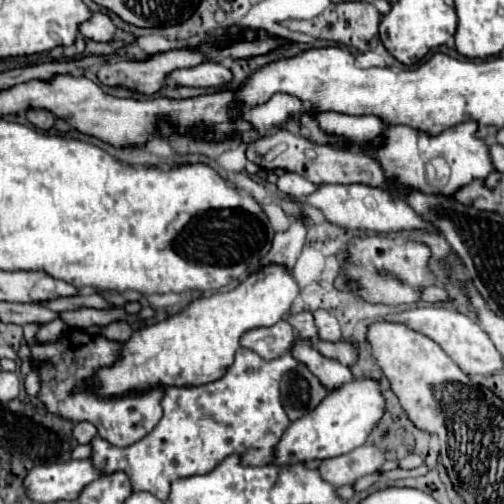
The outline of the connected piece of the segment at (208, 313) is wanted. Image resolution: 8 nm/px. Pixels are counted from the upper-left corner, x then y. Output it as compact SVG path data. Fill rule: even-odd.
M270 265L240 281L238 287L230 293L214 293L210 297L196 299L182 313L172 315L156 325L134 331L134 335L126 341L126 353L122 353L122 361L118 361L114 369L106 369L106 373L102 373L102 389L106 389L106 393L122 393L122 389L134 389L134 385L154 385L154 381L162 381L162 385L166 387L200 385L206 381L214 381L222 377L226 367L232 363L244 331L278 323L288 313L298 293L300 289L294 277L286 273L286 269L282 269L280 265Z

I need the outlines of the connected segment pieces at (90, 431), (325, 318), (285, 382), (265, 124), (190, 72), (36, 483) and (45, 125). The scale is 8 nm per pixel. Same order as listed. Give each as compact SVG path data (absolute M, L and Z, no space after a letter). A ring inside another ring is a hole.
M82 421L82 423L76 423L74 425L74 437L78 443L90 443L94 437L98 435L96 427L88 421Z
M320 309L320 311L314 313L314 319L316 319L318 335L320 335L322 341L340 341L342 333L340 333L340 325L338 325L336 317L332 317L330 313Z
M298 363L294 369L284 373L280 393L284 411L292 421L316 409L318 403L328 395L326 387L304 363Z
M276 93L268 103L246 109L242 117L254 125L254 131L258 135L266 135L270 129L284 125L296 113L302 113L302 111L306 111L306 105L302 105L302 101L286 93Z
M204 61L196 67L188 69L174 69L168 75L168 81L174 81L176 85L186 85L186 87L222 87L232 81L232 73L226 67L220 67L216 63Z
M92 459L64 461L32 469L24 481L28 497L38 503L48 501L76 501L86 485L102 477L104 471L96 469Z
M28 109L26 117L32 125L36 125L38 129L44 129L44 131L52 129L52 125L54 125L54 115L46 109Z

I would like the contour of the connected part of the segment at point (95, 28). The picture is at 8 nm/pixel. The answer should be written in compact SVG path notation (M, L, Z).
M92 13L92 17L84 21L78 29L86 39L92 41L110 41L116 33L116 27L106 13Z

